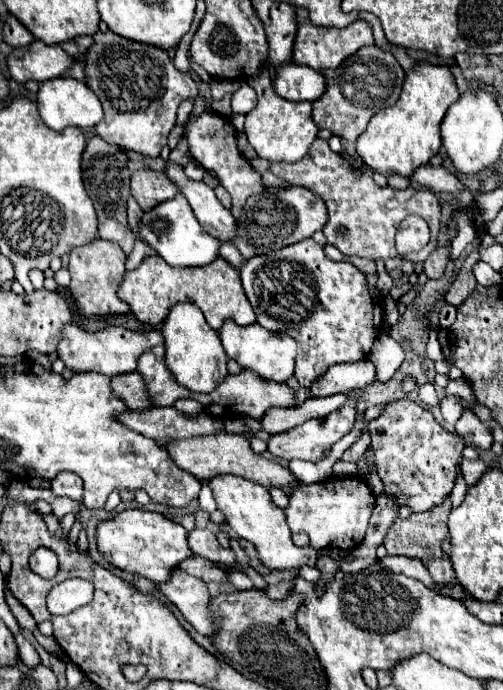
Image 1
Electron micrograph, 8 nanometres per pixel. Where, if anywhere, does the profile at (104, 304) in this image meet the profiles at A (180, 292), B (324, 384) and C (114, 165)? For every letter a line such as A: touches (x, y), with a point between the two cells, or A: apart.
A: touches (119, 296)
B: apart
C: touches (113, 242)

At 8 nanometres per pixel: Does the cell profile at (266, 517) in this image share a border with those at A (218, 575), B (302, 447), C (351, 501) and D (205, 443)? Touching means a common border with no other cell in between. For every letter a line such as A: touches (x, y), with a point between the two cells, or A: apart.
A: apart
B: apart
C: touches (287, 522)
D: touches (239, 477)

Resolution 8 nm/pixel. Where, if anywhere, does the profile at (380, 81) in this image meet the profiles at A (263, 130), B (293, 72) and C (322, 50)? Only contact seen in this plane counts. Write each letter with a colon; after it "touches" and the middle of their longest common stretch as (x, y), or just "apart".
A: touches (313, 118)
B: touches (324, 89)
C: touches (347, 57)

